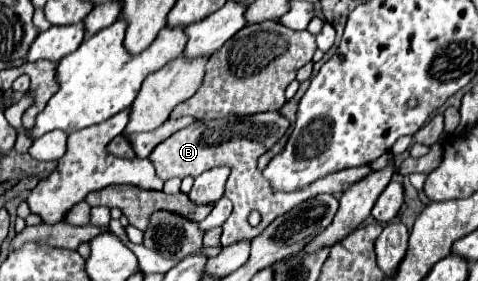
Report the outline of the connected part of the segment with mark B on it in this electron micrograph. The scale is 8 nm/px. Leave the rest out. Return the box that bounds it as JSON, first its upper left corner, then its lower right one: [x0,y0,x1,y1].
[149,111,373,247]

